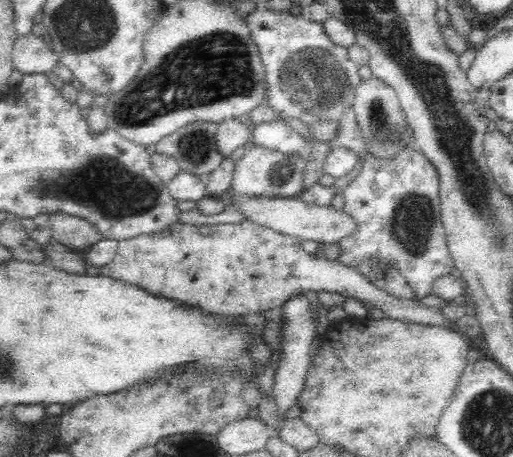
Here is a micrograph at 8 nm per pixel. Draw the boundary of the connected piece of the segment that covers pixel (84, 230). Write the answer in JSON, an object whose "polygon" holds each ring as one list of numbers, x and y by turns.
{"polygon":[[56,212,49,214,46,226,50,229,53,240,60,241,71,250,78,252,82,252,102,238,99,230,90,221,65,213]]}

